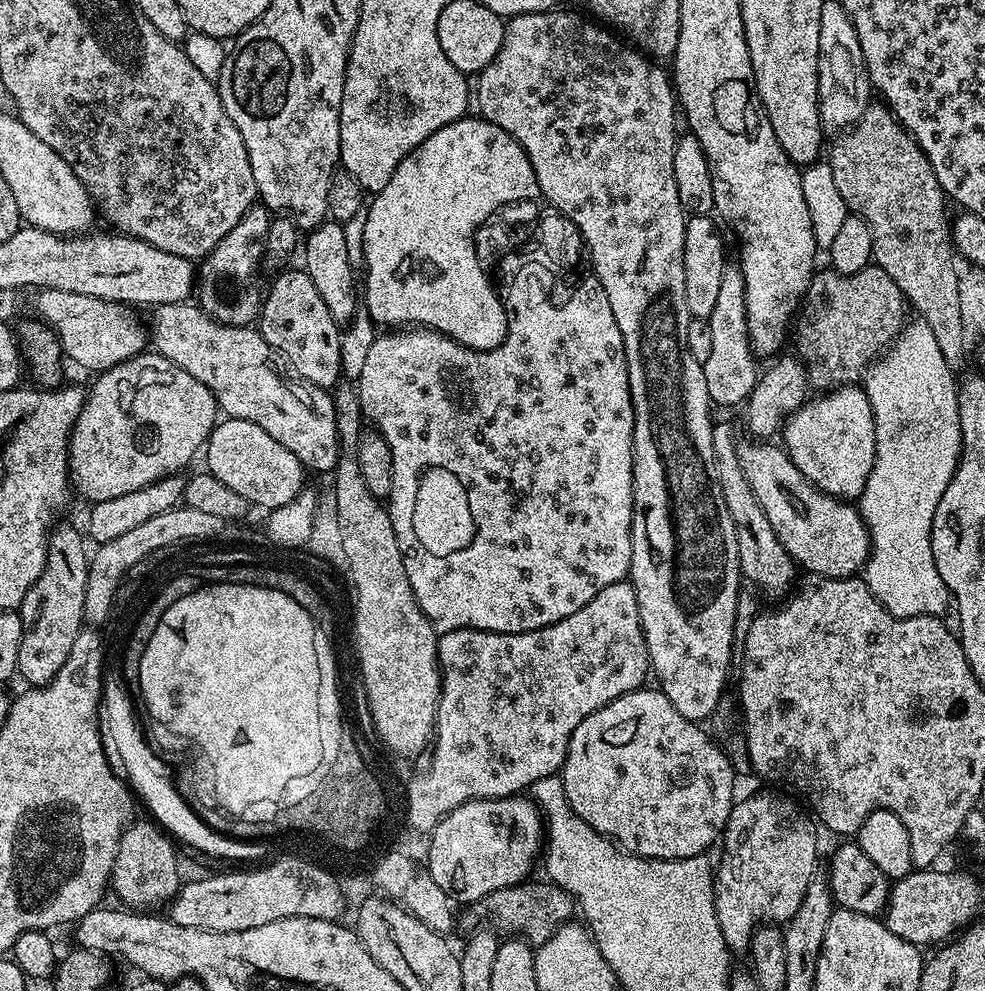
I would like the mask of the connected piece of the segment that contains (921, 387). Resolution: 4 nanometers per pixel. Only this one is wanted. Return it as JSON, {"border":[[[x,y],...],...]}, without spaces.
{"border":[[[921,318],[914,319],[905,323],[900,329],[900,335],[896,337],[894,343],[877,359],[869,364],[867,372],[862,378],[862,387],[868,395],[868,401],[872,407],[874,414],[874,426],[876,427],[876,457],[874,458],[874,466],[870,470],[870,478],[864,487],[864,493],[858,497],[858,507],[860,517],[864,520],[864,525],[868,528],[868,539],[870,541],[870,551],[868,553],[868,563],[862,569],[862,579],[865,586],[870,590],[870,594],[874,594],[874,598],[883,604],[884,609],[901,620],[910,618],[911,616],[935,616],[943,617],[944,611],[950,608],[950,593],[946,582],[942,582],[942,574],[938,574],[938,566],[934,566],[934,554],[932,553],[932,523],[934,522],[934,510],[938,506],[938,502],[942,498],[942,494],[946,494],[946,486],[950,482],[950,478],[955,474],[960,463],[960,419],[958,418],[958,380],[954,375],[954,370],[950,366],[946,366],[946,358],[942,358],[942,350],[938,346],[934,333],[930,330],[930,326],[926,326],[926,322]]]}

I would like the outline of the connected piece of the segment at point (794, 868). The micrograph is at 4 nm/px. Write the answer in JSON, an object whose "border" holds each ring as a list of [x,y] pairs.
{"border":[[[768,792],[733,803],[728,827],[722,833],[724,857],[714,872],[714,910],[729,953],[747,953],[757,928],[783,926],[802,906],[806,886],[817,875],[817,825],[801,808],[784,796],[771,796]]]}

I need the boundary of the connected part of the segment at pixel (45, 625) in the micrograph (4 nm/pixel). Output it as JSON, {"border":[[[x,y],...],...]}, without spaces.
{"border":[[[57,523],[55,525],[55,527],[53,527],[51,529],[51,531],[49,531],[49,533],[48,533],[48,549],[46,550],[46,562],[44,563],[44,569],[42,570],[42,574],[38,578],[38,582],[34,582],[34,586],[30,586],[30,590],[26,594],[26,598],[22,601],[22,603],[20,604],[19,609],[18,609],[18,611],[20,613],[20,617],[22,618],[22,646],[18,646],[18,662],[16,663],[16,670],[17,670],[19,679],[21,679],[21,678],[24,679],[26,682],[25,685],[28,685],[28,686],[43,686],[43,685],[46,685],[52,681],[52,679],[54,678],[54,674],[58,674],[58,670],[62,670],[62,666],[66,662],[66,658],[70,654],[70,650],[74,646],[74,642],[78,638],[78,634],[85,627],[85,624],[86,624],[86,621],[84,619],[84,603],[86,602],[86,578],[88,577],[88,562],[90,559],[90,552],[89,552],[89,549],[87,549],[87,550],[84,549],[85,537],[82,535],[82,532],[81,532],[82,537],[80,537],[80,532],[78,529],[71,528],[71,526],[68,524],[60,524],[60,525],[59,524],[60,523]]]}

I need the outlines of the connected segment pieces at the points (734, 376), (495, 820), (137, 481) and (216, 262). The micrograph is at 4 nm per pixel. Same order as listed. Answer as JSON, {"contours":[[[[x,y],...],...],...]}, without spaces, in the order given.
{"contours":[[[[725,263],[717,305],[714,306],[714,310],[710,310],[707,322],[710,326],[711,349],[710,358],[706,358],[703,366],[708,399],[713,405],[721,404],[724,408],[730,407],[731,404],[743,405],[756,385],[758,360],[752,351],[752,343],[748,337],[744,273],[735,263]]],[[[524,794],[495,796],[493,800],[467,800],[436,823],[430,839],[432,841],[428,844],[428,860],[426,859],[430,878],[434,878],[434,882],[438,882],[438,886],[442,886],[444,893],[453,901],[461,900],[464,904],[475,905],[494,890],[523,884],[533,875],[532,867],[535,864],[537,867],[546,840],[546,821],[536,807],[536,801]]],[[[143,352],[136,355],[126,362],[119,363],[118,366],[110,367],[106,371],[99,373],[95,377],[96,382],[92,388],[89,387],[85,395],[84,405],[78,414],[78,418],[72,427],[72,433],[68,439],[68,474],[70,477],[70,484],[73,489],[76,488],[90,500],[89,503],[95,504],[100,501],[112,500],[129,494],[146,485],[150,485],[160,479],[164,479],[170,475],[177,475],[194,456],[194,454],[207,443],[208,437],[215,428],[218,422],[219,408],[216,404],[216,399],[213,392],[208,387],[204,386],[202,382],[194,378],[192,374],[187,374],[186,370],[174,362],[157,352]]],[[[253,206],[240,219],[238,226],[234,226],[234,230],[230,230],[230,234],[226,234],[226,238],[222,238],[220,245],[208,256],[203,257],[202,263],[199,265],[199,307],[220,324],[228,324],[231,328],[242,328],[255,325],[259,321],[262,284],[260,288],[260,280],[256,275],[260,270],[262,271],[267,230],[272,219],[269,209],[263,206]]]]}

